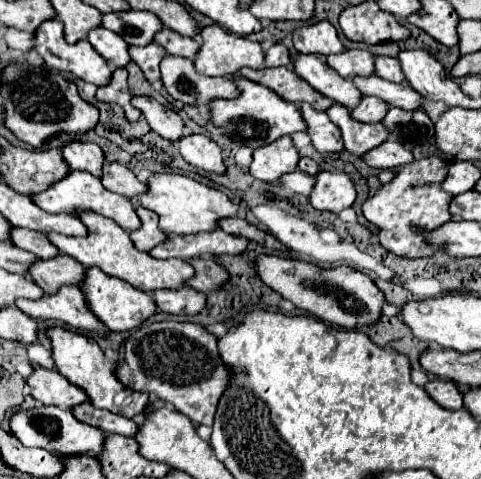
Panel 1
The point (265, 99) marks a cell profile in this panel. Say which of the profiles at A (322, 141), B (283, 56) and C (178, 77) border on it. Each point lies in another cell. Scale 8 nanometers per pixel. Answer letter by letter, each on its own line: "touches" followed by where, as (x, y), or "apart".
A: touches (303, 118)
B: apart
C: touches (227, 99)

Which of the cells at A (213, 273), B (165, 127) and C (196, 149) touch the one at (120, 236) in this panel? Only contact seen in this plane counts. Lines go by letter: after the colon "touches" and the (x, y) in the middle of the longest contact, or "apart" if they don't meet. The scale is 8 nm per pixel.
A: touches (193, 271)
B: apart
C: apart

